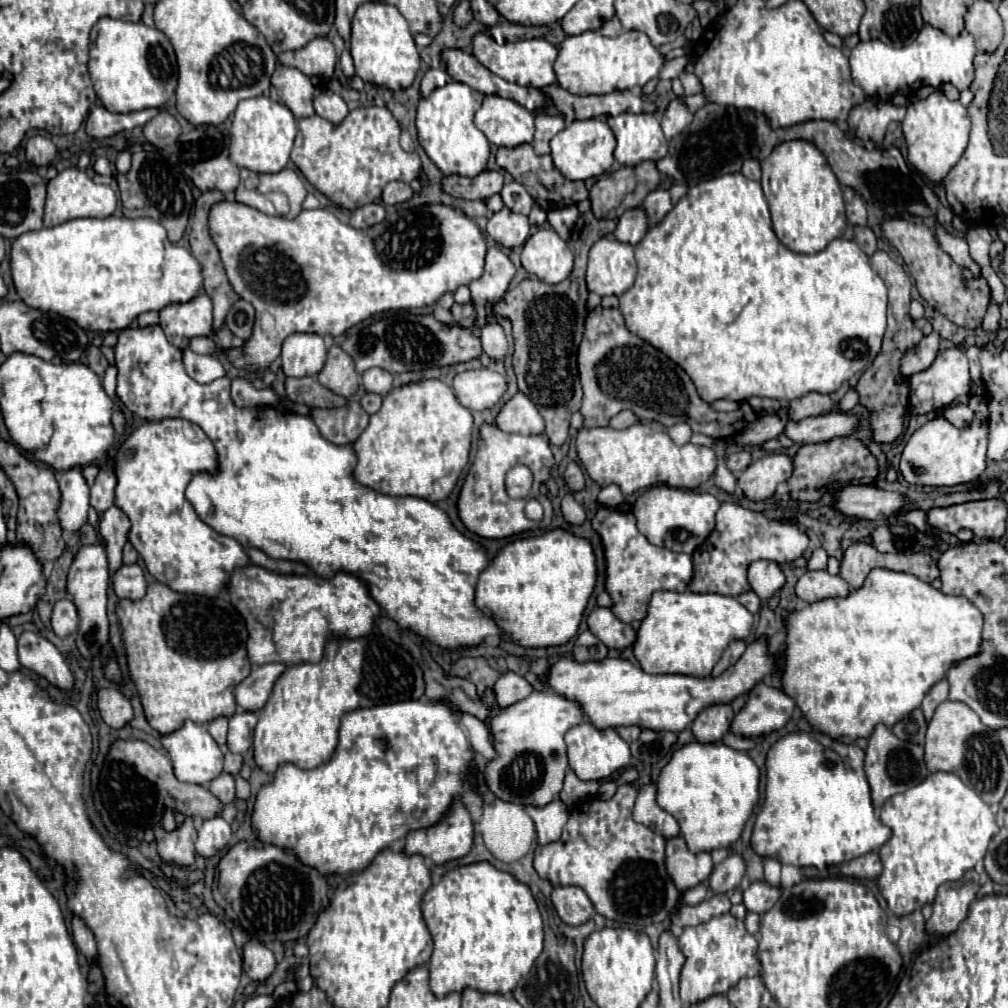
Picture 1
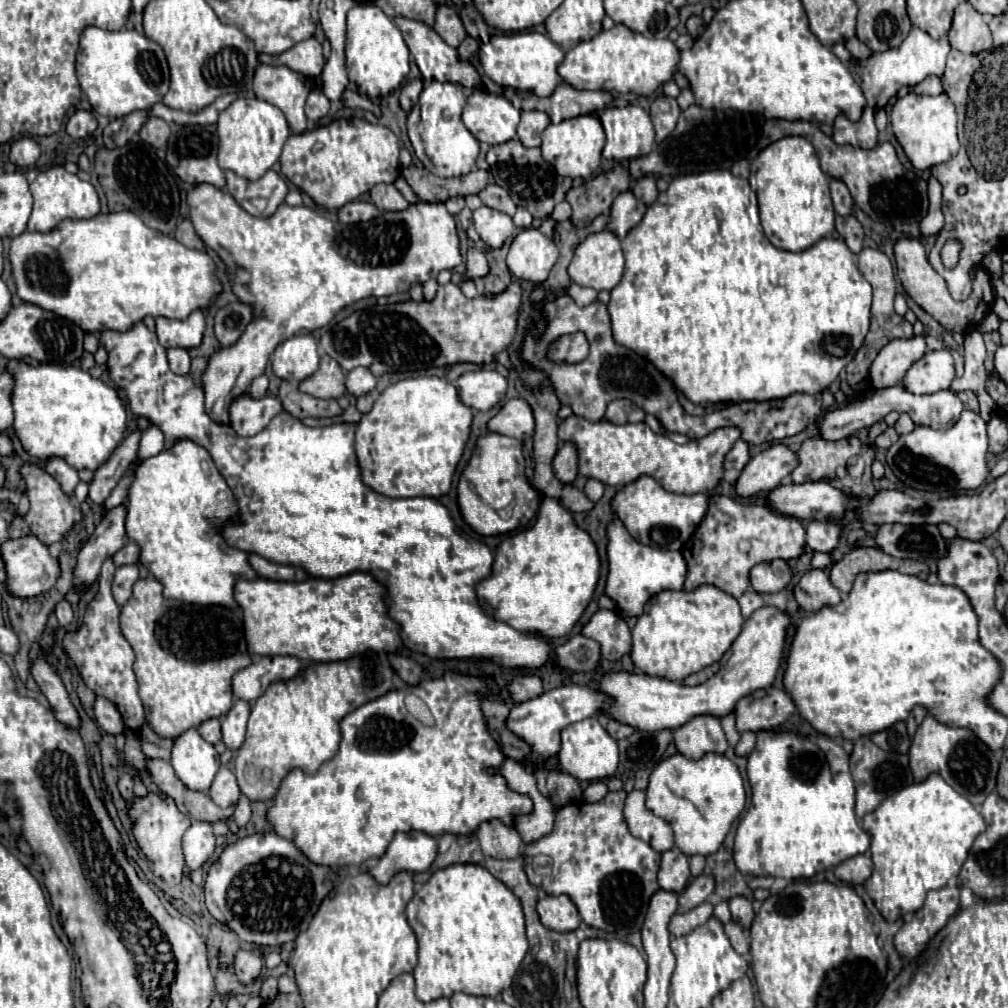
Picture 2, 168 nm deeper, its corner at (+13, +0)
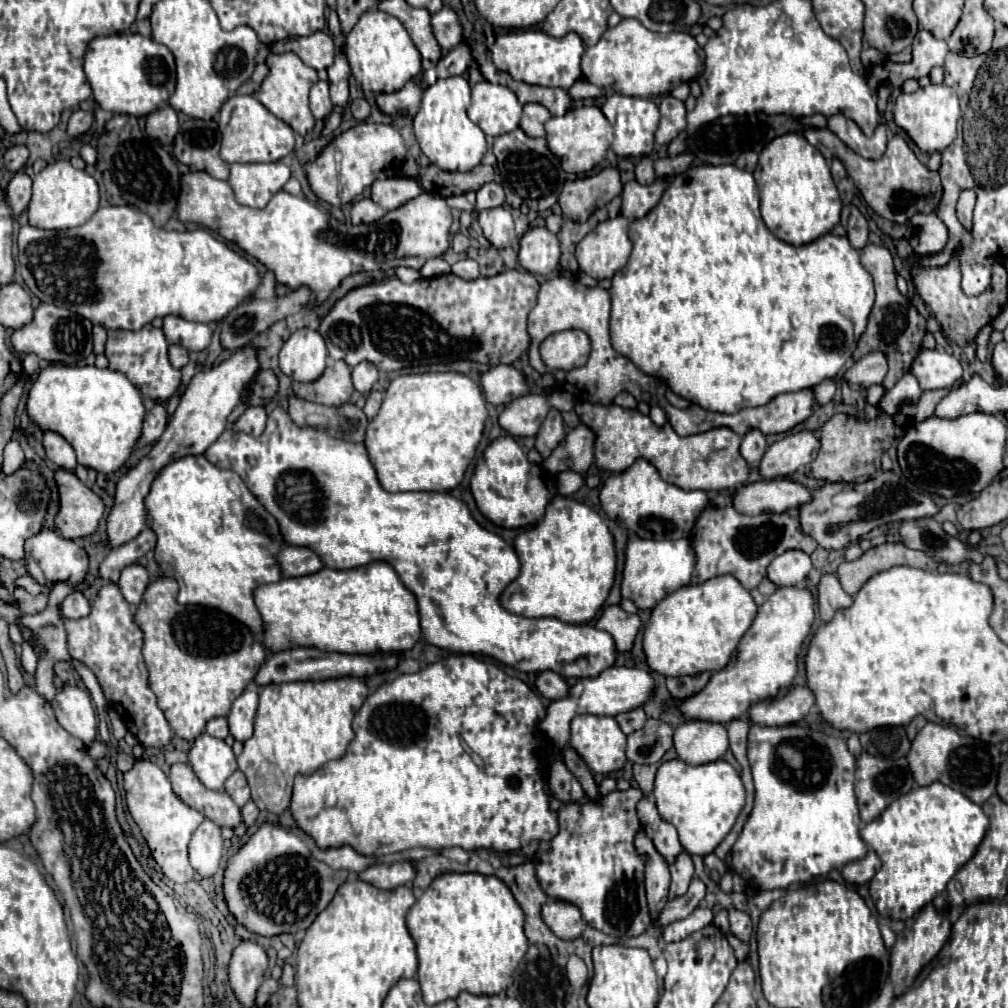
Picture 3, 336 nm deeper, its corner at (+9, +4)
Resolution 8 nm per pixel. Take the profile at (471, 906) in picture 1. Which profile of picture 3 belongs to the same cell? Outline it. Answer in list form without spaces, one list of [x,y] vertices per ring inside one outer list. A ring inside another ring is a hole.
[[[444,872],[424,890],[422,898],[414,902],[406,916],[408,930],[418,950],[418,980],[426,1004],[438,1004],[456,998],[460,992],[470,994],[498,994],[513,983],[514,970],[528,950],[524,934],[524,912],[516,904],[510,888],[496,876],[476,872]]]

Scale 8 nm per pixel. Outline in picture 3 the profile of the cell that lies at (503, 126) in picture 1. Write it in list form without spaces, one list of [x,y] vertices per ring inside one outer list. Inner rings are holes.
[[[482,80],[472,86],[472,104],[468,118],[478,124],[486,136],[502,136],[518,128],[522,116],[522,104],[516,94],[506,86],[490,84]]]

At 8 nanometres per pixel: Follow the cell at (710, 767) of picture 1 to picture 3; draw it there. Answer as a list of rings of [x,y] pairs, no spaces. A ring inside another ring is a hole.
[[[680,758],[662,762],[656,772],[654,796],[660,816],[674,824],[688,854],[710,854],[726,838],[746,802],[746,790],[736,768],[726,760],[690,766]]]

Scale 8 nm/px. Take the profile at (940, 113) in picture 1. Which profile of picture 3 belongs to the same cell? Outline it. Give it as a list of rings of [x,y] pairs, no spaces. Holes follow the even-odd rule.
[[[928,84],[924,88],[918,88],[914,94],[900,94],[894,106],[896,124],[902,130],[906,130],[906,134],[922,152],[928,154],[942,152],[946,146],[954,142],[958,118],[960,118],[960,104],[956,90],[948,88],[946,84]]]

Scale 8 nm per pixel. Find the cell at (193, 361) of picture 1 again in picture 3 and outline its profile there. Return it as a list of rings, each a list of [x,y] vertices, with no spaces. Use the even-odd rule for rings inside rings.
[[[170,346],[168,354],[170,354],[170,362],[174,368],[182,368],[188,364],[188,350],[184,346]]]

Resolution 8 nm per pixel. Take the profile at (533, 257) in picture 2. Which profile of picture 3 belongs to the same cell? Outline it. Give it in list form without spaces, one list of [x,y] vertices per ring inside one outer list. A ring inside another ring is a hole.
[[[532,228],[520,238],[518,264],[540,276],[548,276],[558,268],[562,248],[556,234],[548,228]]]

